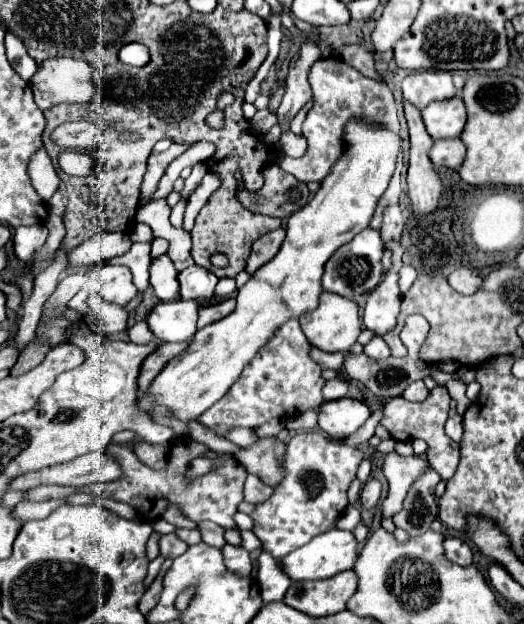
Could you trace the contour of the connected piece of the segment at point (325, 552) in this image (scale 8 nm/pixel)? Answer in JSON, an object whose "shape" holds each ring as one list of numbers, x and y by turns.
{"shape":[[331,530,331,532,323,532,319,536,315,536,309,544,305,544,303,548,297,548,295,552,287,554,283,558,283,572,293,578,293,580,321,580,321,578,331,578,339,572,345,570,353,570,355,562,357,562,357,540,353,536,353,532,347,530]]}

